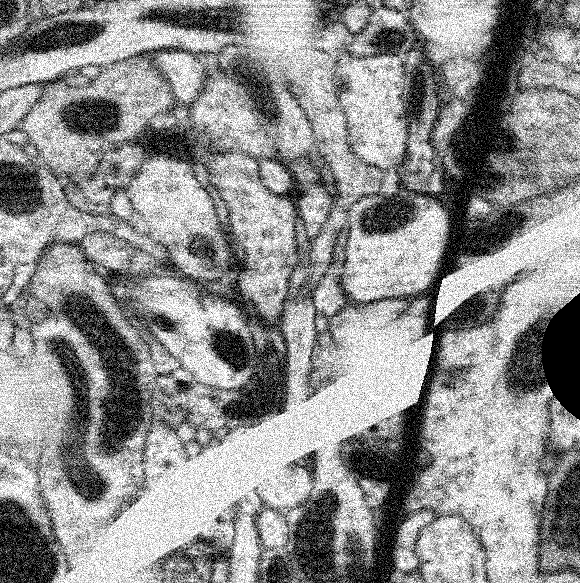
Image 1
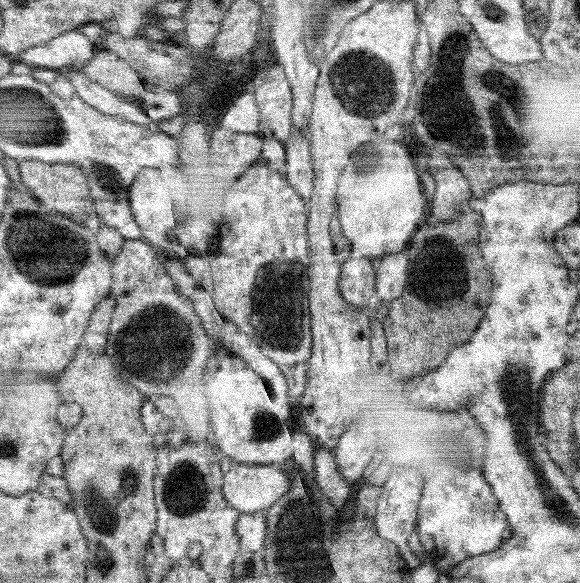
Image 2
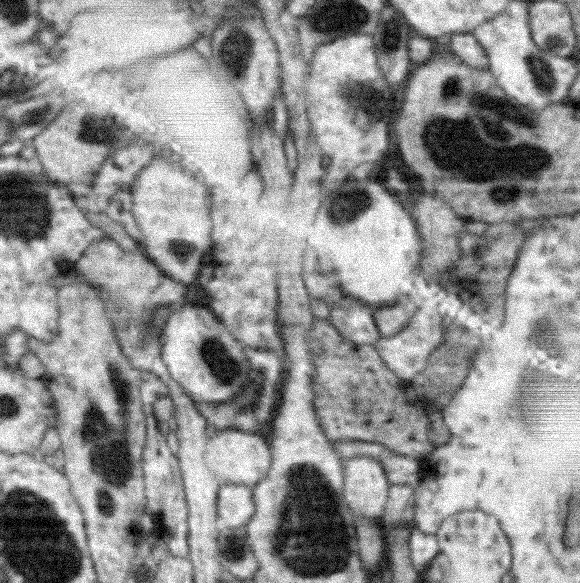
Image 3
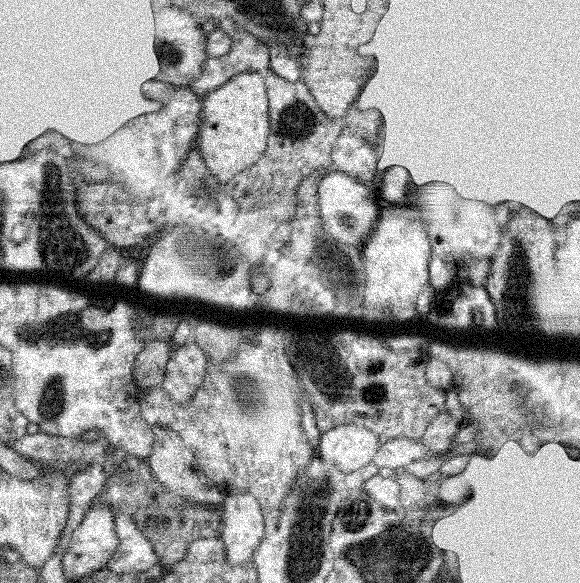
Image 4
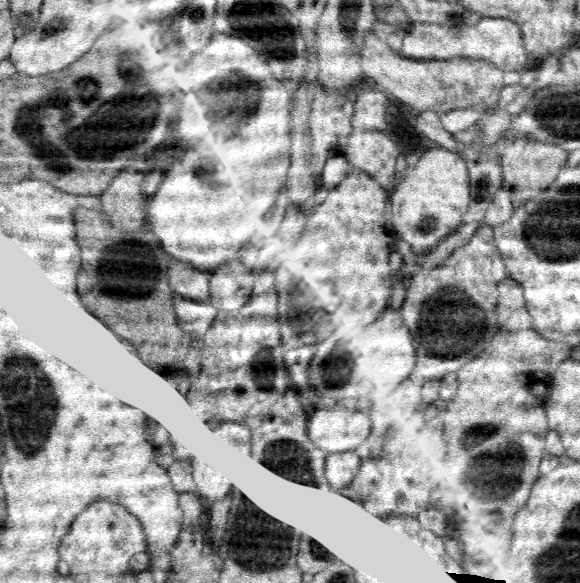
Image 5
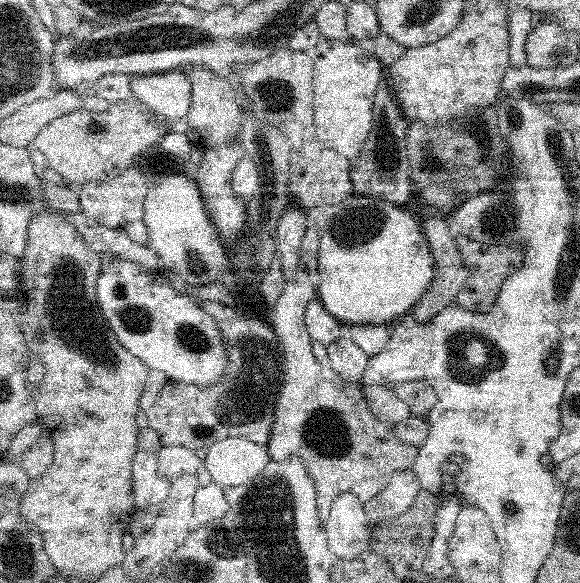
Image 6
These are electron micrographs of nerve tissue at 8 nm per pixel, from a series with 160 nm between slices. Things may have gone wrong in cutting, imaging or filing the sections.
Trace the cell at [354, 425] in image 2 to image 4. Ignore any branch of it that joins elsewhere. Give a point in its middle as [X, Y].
[243, 524]

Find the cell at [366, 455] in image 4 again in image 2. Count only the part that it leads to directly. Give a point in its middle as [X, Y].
[250, 489]

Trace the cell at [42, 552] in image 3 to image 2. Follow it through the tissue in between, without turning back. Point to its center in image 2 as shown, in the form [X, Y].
[39, 542]

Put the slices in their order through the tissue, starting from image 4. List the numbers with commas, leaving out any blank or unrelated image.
4, 6, 1, 3, 5, 2

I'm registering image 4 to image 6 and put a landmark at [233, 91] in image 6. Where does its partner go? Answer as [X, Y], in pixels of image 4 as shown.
[342, 117]

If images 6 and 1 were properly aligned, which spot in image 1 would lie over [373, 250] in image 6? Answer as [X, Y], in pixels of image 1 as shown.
[398, 246]

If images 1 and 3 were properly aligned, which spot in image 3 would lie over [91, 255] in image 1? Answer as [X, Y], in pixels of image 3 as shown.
[91, 267]

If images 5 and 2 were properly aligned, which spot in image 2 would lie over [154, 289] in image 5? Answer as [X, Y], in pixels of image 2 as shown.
[418, 297]

